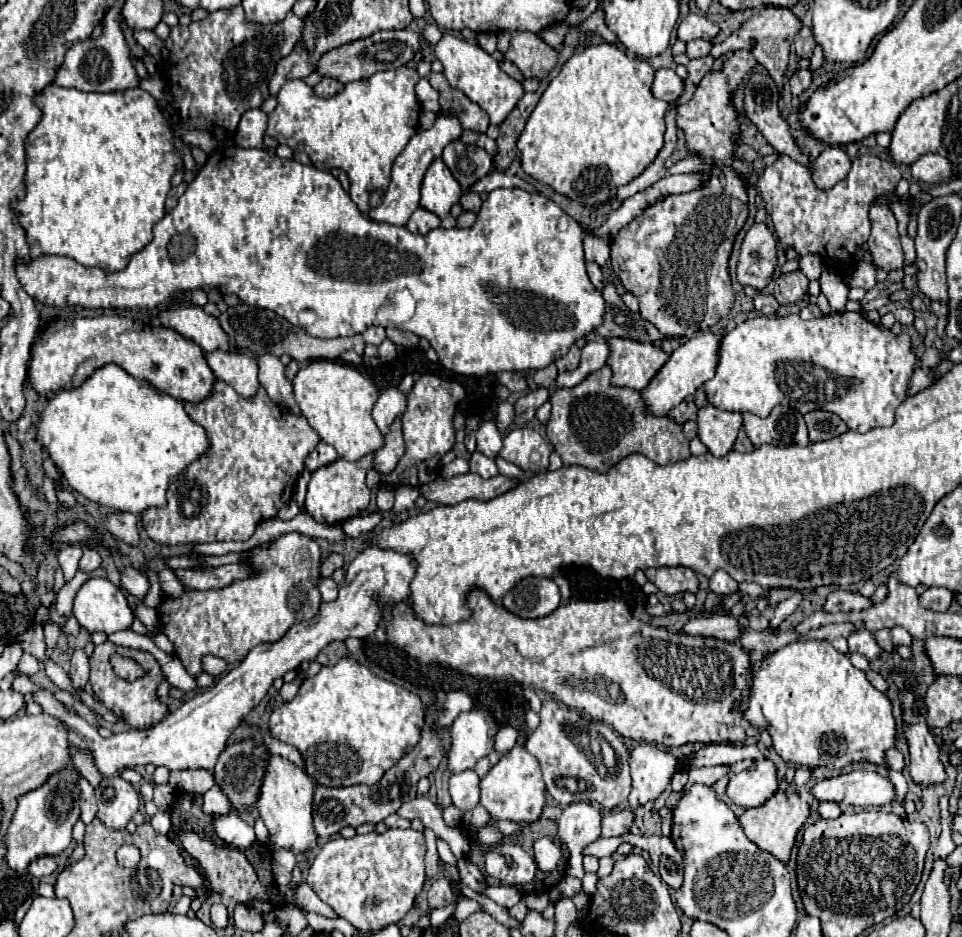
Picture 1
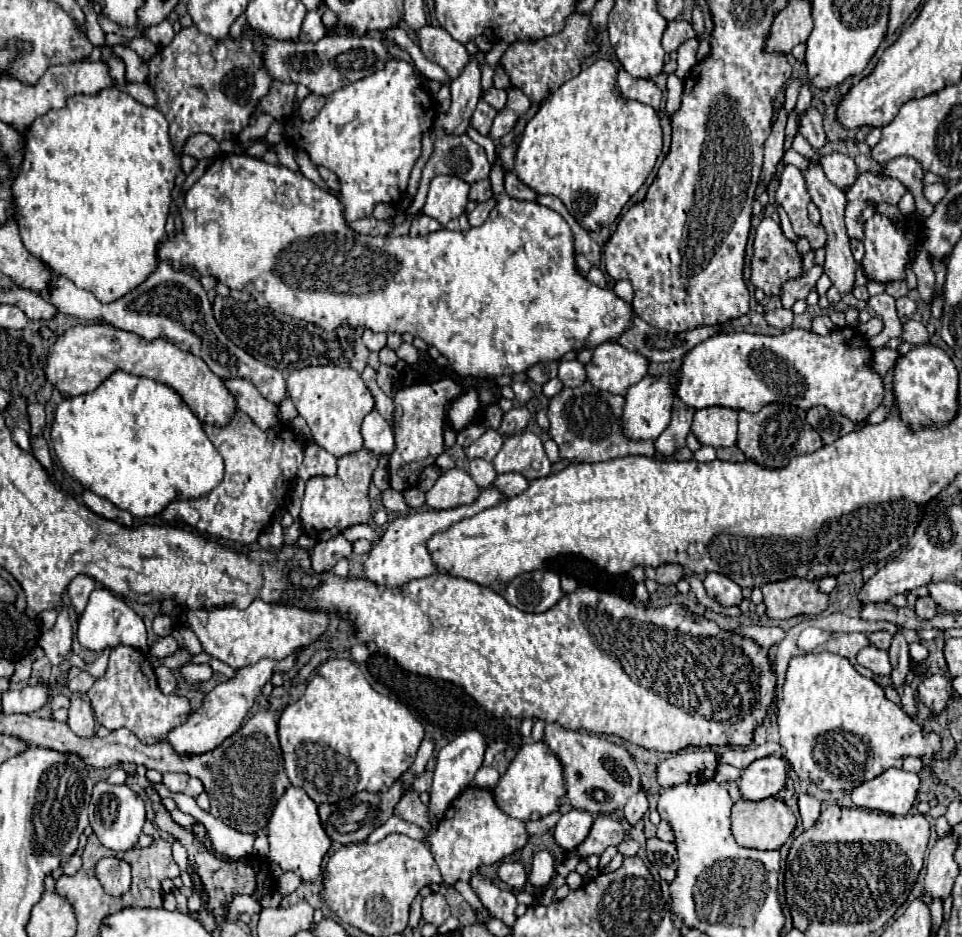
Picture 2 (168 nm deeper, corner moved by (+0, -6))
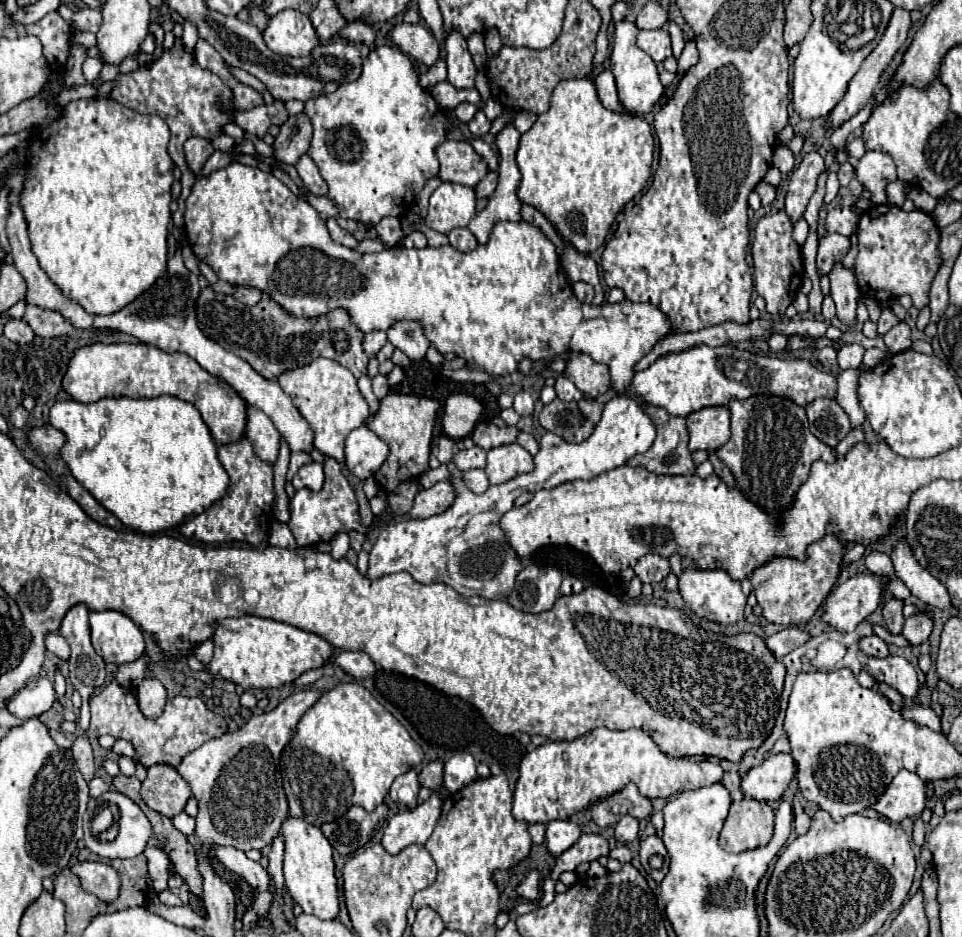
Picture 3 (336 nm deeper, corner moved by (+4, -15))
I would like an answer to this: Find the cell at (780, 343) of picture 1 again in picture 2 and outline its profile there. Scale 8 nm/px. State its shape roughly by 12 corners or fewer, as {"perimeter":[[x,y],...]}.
{"perimeter":[[851,326],[715,334],[681,364],[695,410],[825,406],[857,428],[885,376]]}

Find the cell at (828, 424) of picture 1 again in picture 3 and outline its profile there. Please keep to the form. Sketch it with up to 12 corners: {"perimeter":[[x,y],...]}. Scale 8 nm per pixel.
{"perimeter":[[835,399],[807,405],[811,433],[829,447],[851,431]]}

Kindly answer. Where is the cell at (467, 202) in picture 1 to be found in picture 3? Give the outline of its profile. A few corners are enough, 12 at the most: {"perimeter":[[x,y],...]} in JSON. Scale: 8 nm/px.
{"perimeter":[[489,171],[477,187],[477,197],[491,197],[497,179],[497,171]]}

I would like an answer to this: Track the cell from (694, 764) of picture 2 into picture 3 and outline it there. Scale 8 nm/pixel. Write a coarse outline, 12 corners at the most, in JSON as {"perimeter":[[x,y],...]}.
{"perimeter":[[597,727],[523,757],[513,817],[569,819],[631,781],[649,799],[713,785],[721,765]]}

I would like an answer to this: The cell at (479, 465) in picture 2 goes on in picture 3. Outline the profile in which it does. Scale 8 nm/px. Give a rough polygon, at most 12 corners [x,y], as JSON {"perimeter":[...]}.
{"perimeter":[[469,469],[463,481],[473,493],[489,487],[483,469]]}

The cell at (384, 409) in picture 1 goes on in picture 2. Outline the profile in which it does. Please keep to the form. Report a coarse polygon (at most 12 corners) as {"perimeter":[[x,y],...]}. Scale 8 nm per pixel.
{"perimeter":[[377,410],[365,416],[365,448],[391,454],[393,430]]}

